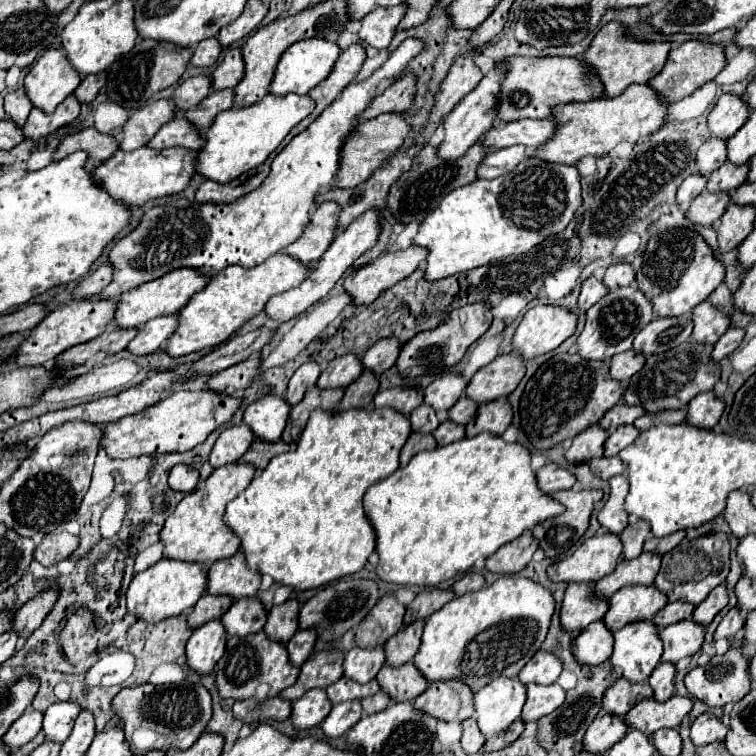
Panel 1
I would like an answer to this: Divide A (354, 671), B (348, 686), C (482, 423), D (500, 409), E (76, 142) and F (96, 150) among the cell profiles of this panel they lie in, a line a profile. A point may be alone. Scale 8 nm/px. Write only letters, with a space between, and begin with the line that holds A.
A
B
C D
E F

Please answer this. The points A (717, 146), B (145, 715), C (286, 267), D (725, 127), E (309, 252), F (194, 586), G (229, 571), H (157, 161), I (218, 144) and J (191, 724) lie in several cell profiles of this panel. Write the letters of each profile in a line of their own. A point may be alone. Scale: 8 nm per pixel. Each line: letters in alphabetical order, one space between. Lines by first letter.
A
B J
C
D
E
F
G
H
I

